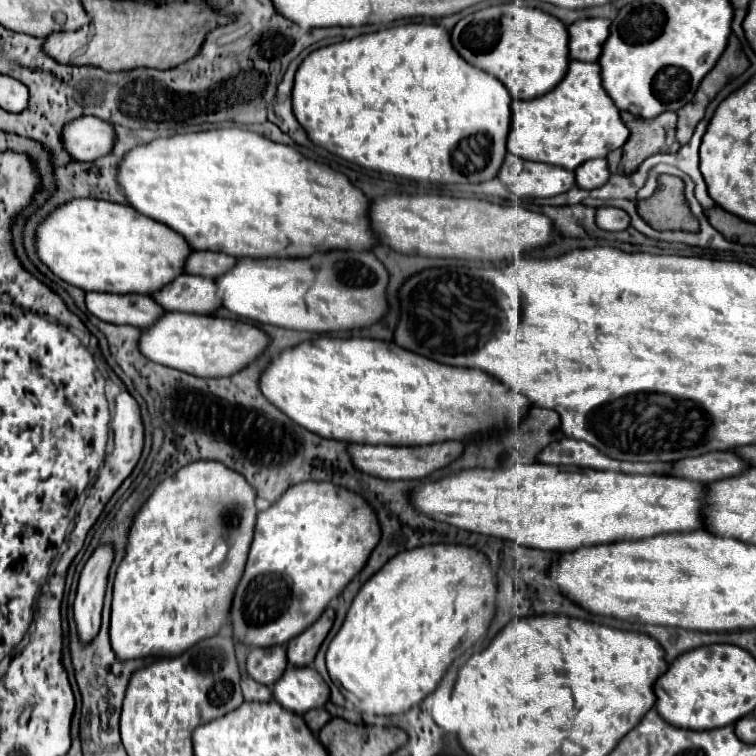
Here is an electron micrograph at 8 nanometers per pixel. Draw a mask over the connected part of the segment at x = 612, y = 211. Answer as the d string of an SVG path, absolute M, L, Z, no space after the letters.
M599 207L595 221L605 231L625 231L629 227L629 215L617 207Z

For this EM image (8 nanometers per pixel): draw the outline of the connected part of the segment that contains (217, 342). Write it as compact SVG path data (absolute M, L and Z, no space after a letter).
M165 311L149 327L141 329L137 347L143 357L159 365L207 379L213 375L233 375L233 371L249 365L265 349L267 341L269 337L249 323L219 319L213 315Z

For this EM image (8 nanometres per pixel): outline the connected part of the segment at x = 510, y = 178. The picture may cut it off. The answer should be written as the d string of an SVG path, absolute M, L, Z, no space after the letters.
M507 155L497 175L519 197L555 197L571 189L573 173L547 165L525 161L515 155Z

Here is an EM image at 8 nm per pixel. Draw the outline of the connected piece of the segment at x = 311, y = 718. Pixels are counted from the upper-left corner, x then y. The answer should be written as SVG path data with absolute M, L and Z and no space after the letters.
M317 709L317 711L307 711L307 713L303 715L303 719L305 719L307 727L309 727L313 733L317 733L331 717L329 717L329 713L327 713L325 709Z

